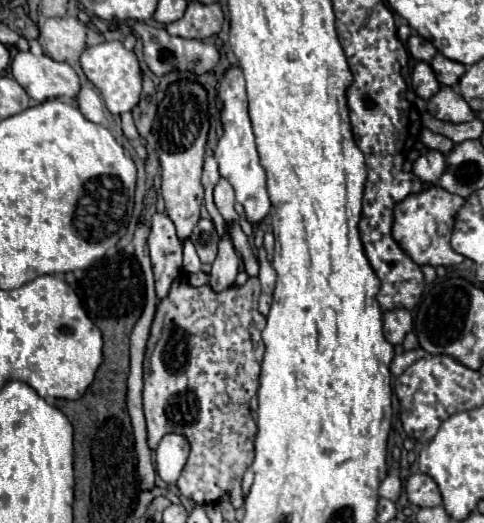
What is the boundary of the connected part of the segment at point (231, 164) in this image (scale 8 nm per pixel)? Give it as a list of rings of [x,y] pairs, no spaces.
[[[232,67],[226,71],[222,85],[220,85],[220,123],[222,123],[222,137],[218,141],[218,147],[214,151],[214,157],[220,165],[220,175],[234,187],[236,201],[244,207],[246,219],[252,225],[260,225],[266,215],[270,213],[270,197],[266,191],[266,171],[260,165],[256,141],[248,117],[248,99],[246,99],[246,87],[244,87],[244,75],[240,67]]]

